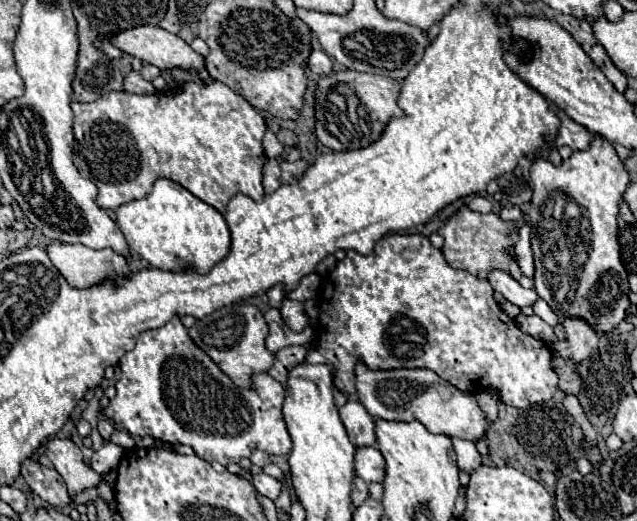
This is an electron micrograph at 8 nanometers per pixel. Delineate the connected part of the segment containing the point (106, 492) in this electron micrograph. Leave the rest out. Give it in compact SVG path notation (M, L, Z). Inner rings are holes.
M104 473L102 475L102 479L100 479L100 483L98 483L98 495L106 501L106 503L112 503L114 501L114 491L112 491L112 483L106 479L108 477L108 473Z

